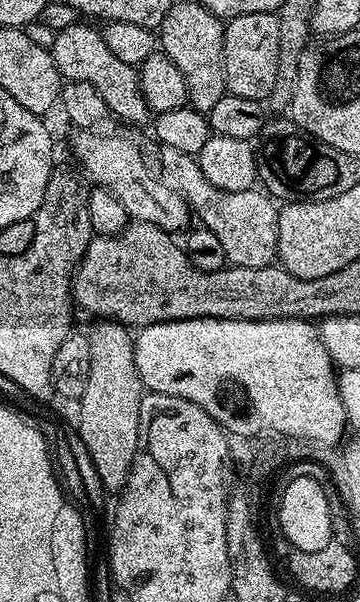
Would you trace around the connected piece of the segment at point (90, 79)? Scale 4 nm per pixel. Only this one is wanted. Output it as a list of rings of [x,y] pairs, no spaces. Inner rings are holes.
[[[79,22],[53,33],[54,44],[49,45],[49,50],[60,70],[63,81],[88,82],[89,85],[96,88],[97,94],[100,94],[100,98],[103,99],[107,109],[113,114],[115,112],[124,123],[142,124],[146,119],[147,123],[151,119],[152,113],[144,94],[140,90],[138,68],[128,62],[120,62],[120,58],[116,58],[116,54],[112,54],[112,50],[108,50],[108,45],[105,44],[101,31],[97,27],[93,28],[90,24],[93,23]]]

